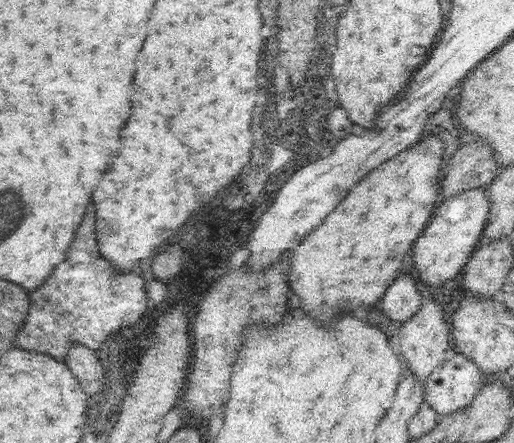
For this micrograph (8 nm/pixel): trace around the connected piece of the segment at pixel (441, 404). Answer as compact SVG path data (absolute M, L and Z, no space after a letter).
M454 348L445 364L430 374L427 403L438 418L460 412L473 402L481 382L478 366Z

